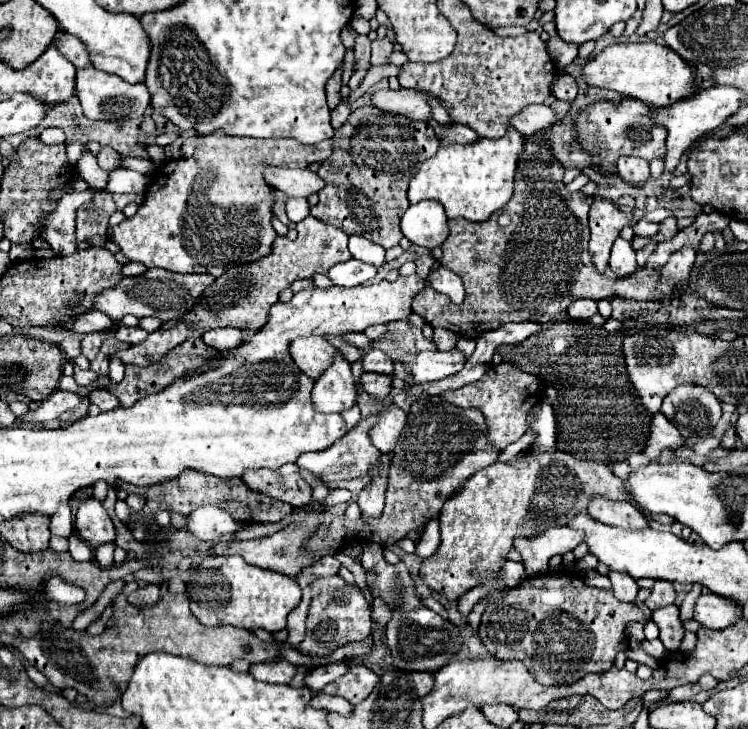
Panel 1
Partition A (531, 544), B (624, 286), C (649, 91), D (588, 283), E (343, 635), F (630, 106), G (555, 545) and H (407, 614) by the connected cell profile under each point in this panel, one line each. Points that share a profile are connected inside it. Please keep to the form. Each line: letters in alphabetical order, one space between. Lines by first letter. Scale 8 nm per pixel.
A G
B D
C
E
F
H

